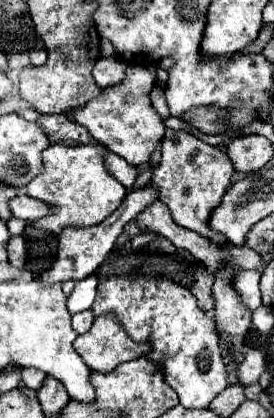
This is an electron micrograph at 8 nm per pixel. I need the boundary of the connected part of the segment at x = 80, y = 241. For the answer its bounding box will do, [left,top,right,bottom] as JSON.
[40,185,158,285]

